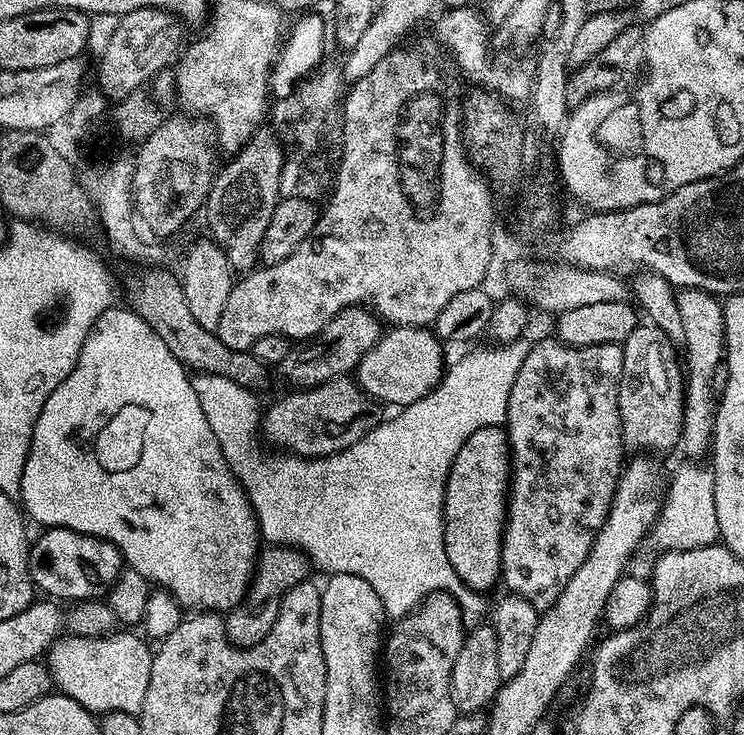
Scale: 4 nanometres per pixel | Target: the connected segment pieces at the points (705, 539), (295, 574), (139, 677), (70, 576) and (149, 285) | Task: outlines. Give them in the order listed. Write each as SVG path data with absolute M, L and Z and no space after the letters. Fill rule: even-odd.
M684 462L684 465L677 470L676 473L671 473L670 479L666 484L666 491L664 494L664 502L660 506L660 514L657 517L656 523L650 532L650 540L660 547L660 550L667 550L670 552L681 552L682 550L694 550L695 548L701 548L707 544L714 544L720 540L720 527L718 526L718 514L716 513L716 507L714 506L714 478L712 477L711 467L705 466L703 468L703 463L700 462Z
M268 546L259 553L256 562L256 571L249 583L248 591L243 600L224 616L226 638L236 648L258 646L278 618L278 610L286 590L309 575L310 565L308 557L297 548L287 546Z
M117 630L106 636L73 636L65 635L56 640L46 653L48 672L59 695L74 698L84 709L93 714L106 712L139 713L146 698L146 686L150 686L150 666L153 649L147 648L132 630Z
M46 528L39 534L28 549L28 573L33 589L41 588L43 595L53 601L79 602L103 597L125 567L124 557L108 540L65 528Z
M150 272L131 284L128 296L132 311L150 325L166 346L170 346L170 354L174 354L174 358L178 358L178 362L185 368L196 374L230 378L230 382L238 382L238 386L243 388L261 390L260 388L267 386L269 369L262 362L258 362L258 358L254 358L251 351L230 350L215 334L194 322L194 314L190 314L190 306L186 306L186 294L180 285L179 275Z

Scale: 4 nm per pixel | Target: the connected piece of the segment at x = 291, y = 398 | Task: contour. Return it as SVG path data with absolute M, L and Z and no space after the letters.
M351 375L339 376L333 380L322 382L313 388L303 390L292 390L287 393L281 400L276 400L272 405L267 405L266 411L262 416L262 436L272 444L277 444L277 449L287 450L289 453L305 458L313 456L332 456L335 452L346 450L354 446L374 426L379 424L382 419L381 405L372 397L367 396L356 383Z

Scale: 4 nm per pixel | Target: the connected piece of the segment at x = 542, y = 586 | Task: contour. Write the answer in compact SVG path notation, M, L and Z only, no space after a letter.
M551 339L529 347L526 362L522 362L510 390L506 421L512 471L500 575L511 595L526 598L537 610L549 608L570 582L574 570L586 562L594 530L606 522L626 460L618 406L623 347L595 344L575 348Z

